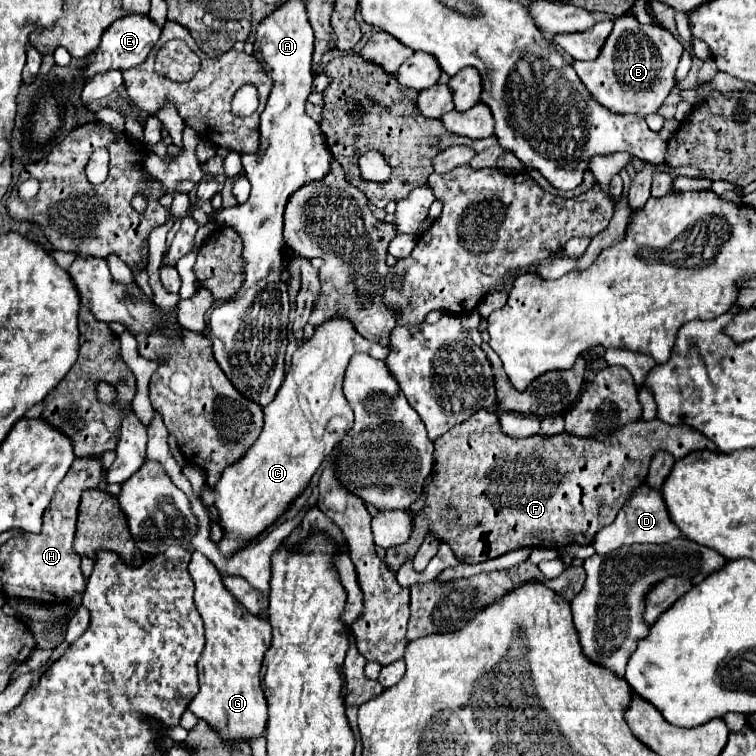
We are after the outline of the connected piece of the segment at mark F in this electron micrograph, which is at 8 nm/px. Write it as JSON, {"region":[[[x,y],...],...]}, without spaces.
{"region":[[[486,409],[474,413],[438,437],[434,441],[434,449],[436,475],[432,477],[432,483],[426,485],[428,499],[424,511],[414,517],[416,521],[408,541],[386,551],[386,563],[392,571],[398,571],[406,559],[414,557],[428,529],[440,541],[446,541],[452,547],[456,559],[462,563],[482,563],[520,547],[558,549],[572,543],[590,545],[596,533],[616,519],[620,505],[624,505],[632,489],[646,477],[654,451],[670,451],[676,459],[700,449],[718,451],[718,447],[700,431],[690,429],[688,425],[668,425],[660,419],[626,425],[624,429],[612,433],[608,441],[584,441],[582,437],[572,437],[568,433],[558,433],[554,437],[534,435],[514,439],[500,431],[498,415]]]}

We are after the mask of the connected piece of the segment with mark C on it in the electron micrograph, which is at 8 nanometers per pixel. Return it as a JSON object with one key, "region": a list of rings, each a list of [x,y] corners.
{"region":[[[340,315],[318,325],[312,339],[296,349],[282,387],[274,401],[264,407],[264,429],[252,445],[252,451],[222,473],[214,491],[208,491],[204,485],[200,499],[206,505],[216,505],[220,511],[220,525],[224,527],[220,549],[224,555],[230,555],[256,539],[276,517],[280,517],[306,489],[320,463],[352,427],[354,413],[342,393],[342,381],[346,367],[356,353],[386,359],[388,347],[364,339],[354,329],[352,321]]]}

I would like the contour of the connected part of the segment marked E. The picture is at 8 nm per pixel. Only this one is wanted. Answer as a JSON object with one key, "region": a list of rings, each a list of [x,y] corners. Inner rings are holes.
{"region":[[[128,15],[128,17],[122,17],[120,21],[114,21],[106,33],[104,33],[104,39],[100,41],[96,53],[92,53],[88,57],[88,63],[84,67],[84,77],[94,77],[96,73],[102,73],[102,71],[110,71],[110,69],[130,69],[130,67],[136,67],[140,65],[140,61],[144,61],[150,53],[150,49],[158,43],[160,39],[160,33],[162,33],[162,25],[158,25],[154,19],[150,19],[148,15]]]}

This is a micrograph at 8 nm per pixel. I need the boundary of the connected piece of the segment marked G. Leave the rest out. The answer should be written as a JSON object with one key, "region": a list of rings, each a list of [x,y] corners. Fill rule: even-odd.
{"region":[[[192,553],[188,571],[194,579],[194,603],[204,619],[206,643],[198,659],[200,691],[188,709],[220,731],[222,739],[252,739],[264,733],[266,727],[266,695],[260,685],[260,667],[270,645],[270,623],[248,613],[234,595],[222,585],[218,569],[202,553]]]}

